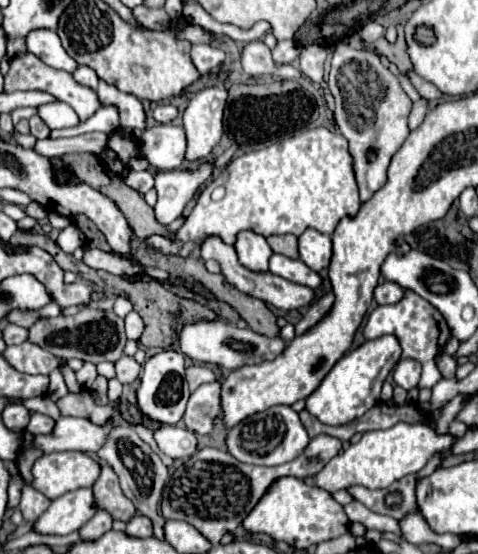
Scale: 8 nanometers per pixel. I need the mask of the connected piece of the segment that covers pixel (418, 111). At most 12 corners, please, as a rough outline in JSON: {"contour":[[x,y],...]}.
{"contour":[[394,63],[389,69],[402,80],[406,94],[414,102],[408,128],[414,130],[426,116],[426,100],[406,80]]}

